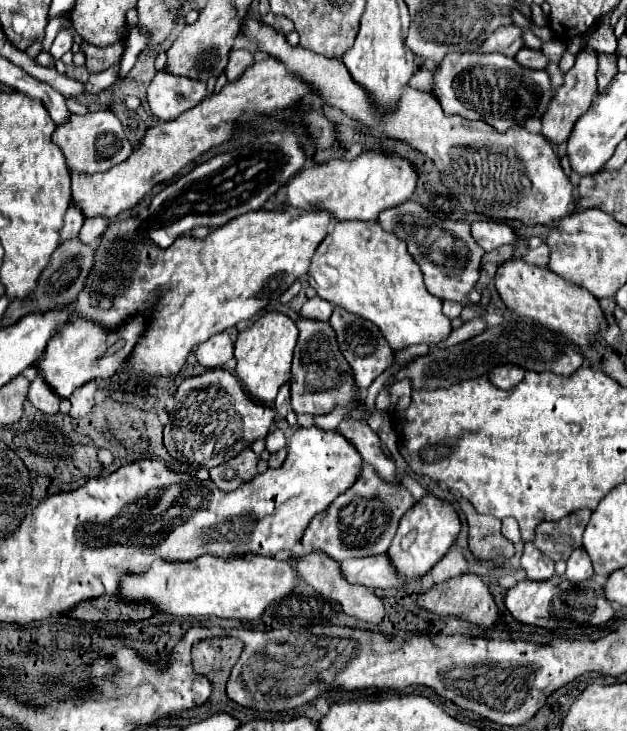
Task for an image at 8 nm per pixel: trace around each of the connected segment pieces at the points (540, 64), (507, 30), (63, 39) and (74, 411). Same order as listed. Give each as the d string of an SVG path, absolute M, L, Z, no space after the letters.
M523 47L515 59L519 59L519 63L523 63L525 67L531 67L531 69L545 69L549 63L541 51L527 49L527 47Z
M517 25L501 27L481 45L479 51L499 51L499 53L505 53L507 57L515 57L517 51L525 45L521 35L523 35L523 31Z
M61 31L61 33L55 37L55 41L53 41L51 49L49 49L49 55L51 55L53 59L61 59L61 55L71 49L71 45L73 45L73 35L71 35L69 31Z
M87 383L87 387L79 387L79 391L75 391L75 395L71 395L71 417L85 417L91 407L95 405L95 391L97 391L97 383Z

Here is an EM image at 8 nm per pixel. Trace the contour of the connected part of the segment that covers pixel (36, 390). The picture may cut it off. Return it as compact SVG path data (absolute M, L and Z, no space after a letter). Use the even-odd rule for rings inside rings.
M35 377L35 381L31 383L27 399L41 413L53 415L59 411L59 399L55 399L55 395L51 395L51 391L47 391L47 383L43 383L43 379L39 379L39 377Z

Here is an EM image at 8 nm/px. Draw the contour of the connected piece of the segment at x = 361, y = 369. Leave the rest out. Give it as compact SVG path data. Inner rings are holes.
M335 309L329 323L331 323L331 327L335 327L339 349L343 353L343 357L347 359L347 363L351 365L353 381L359 391L367 389L377 379L377 375L381 375L383 371L387 371L389 367L395 365L395 351L389 347L387 339L381 335L381 331L371 321L367 321L359 315L351 315L343 309Z

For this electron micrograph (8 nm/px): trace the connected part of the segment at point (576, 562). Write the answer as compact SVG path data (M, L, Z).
M583 547L575 549L571 553L571 557L567 559L565 579L571 581L573 585L579 585L579 583L591 579L591 575L593 575L593 567L591 567L591 561L589 561L587 551L583 551Z

